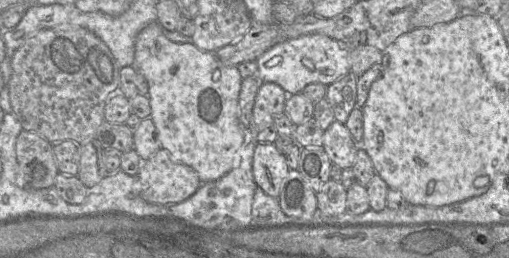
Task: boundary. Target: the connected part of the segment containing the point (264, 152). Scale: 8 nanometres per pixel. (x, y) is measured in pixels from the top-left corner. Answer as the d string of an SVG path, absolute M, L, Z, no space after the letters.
M258 143L254 150L252 172L254 181L266 194L278 198L290 168L286 157L274 143Z

